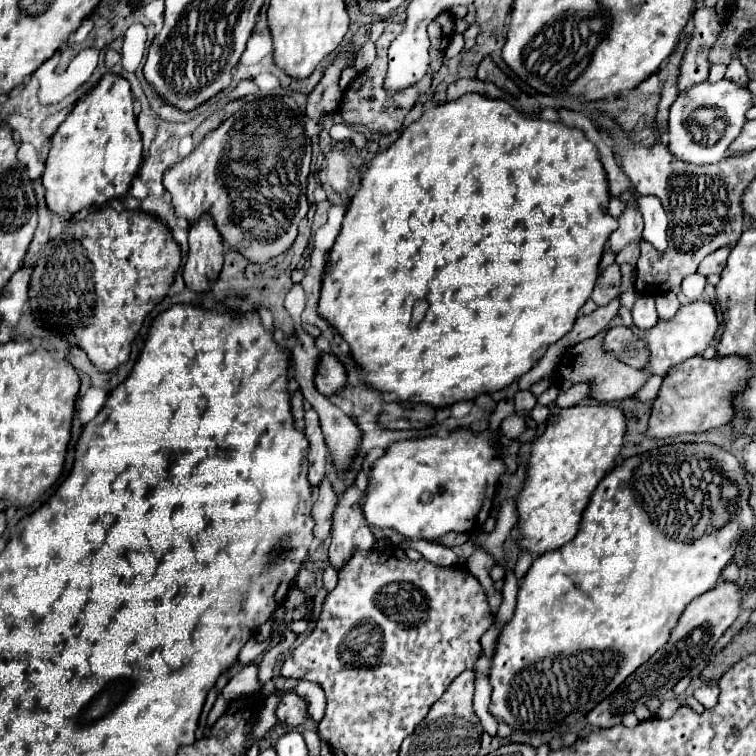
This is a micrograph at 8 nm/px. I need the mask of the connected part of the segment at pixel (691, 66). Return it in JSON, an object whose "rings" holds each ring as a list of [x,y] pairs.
{"rings":[[[699,7],[693,15],[693,23],[695,29],[687,43],[687,51],[681,61],[681,75],[677,79],[679,93],[707,79],[711,69],[711,63],[707,63],[707,51],[711,49],[711,43],[715,43],[715,35],[723,29],[723,19],[717,17],[711,7]]]}

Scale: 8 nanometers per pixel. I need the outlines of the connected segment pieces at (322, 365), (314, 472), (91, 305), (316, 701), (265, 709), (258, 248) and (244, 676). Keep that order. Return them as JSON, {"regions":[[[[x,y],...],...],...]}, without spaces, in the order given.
{"regions":[[[[321,353],[315,373],[315,387],[321,395],[331,397],[339,391],[339,387],[345,387],[345,369],[331,353]]],[[[315,409],[305,411],[305,437],[309,441],[309,453],[307,453],[307,461],[309,461],[309,485],[315,489],[319,487],[321,479],[325,477],[325,465],[327,465],[327,445],[319,427],[319,417],[315,413]]],[[[101,207],[75,219],[57,241],[45,245],[31,273],[31,313],[41,327],[61,335],[71,347],[83,349],[99,371],[109,373],[129,359],[131,343],[141,329],[143,319],[157,303],[163,301],[179,267],[179,245],[171,239],[171,231],[167,231],[159,219],[151,219],[151,215],[143,215],[143,211],[129,209],[119,213],[113,207]]],[[[299,681],[297,689],[293,689],[293,691],[307,701],[309,717],[319,725],[319,721],[321,721],[323,715],[325,715],[325,695],[323,695],[323,689],[319,689],[317,683]]],[[[275,693],[275,695],[271,695],[271,697],[265,699],[265,703],[263,703],[263,707],[261,707],[261,711],[259,711],[259,719],[257,719],[257,723],[255,723],[255,729],[251,731],[251,739],[249,739],[249,745],[247,745],[247,747],[251,747],[255,741],[259,741],[259,739],[277,723],[275,707],[277,707],[277,699],[279,699],[281,695],[283,695],[283,693]]],[[[261,97],[257,101],[249,101],[245,103],[245,107],[241,111],[237,111],[231,119],[227,119],[225,123],[221,123],[221,127],[217,127],[211,135],[207,135],[197,147],[195,151],[183,159],[181,163],[177,163],[173,169],[169,169],[165,175],[163,175],[163,185],[165,189],[171,193],[173,197],[173,209],[175,209],[175,217],[177,219],[185,219],[189,225],[195,223],[195,219],[199,219],[201,215],[211,215],[213,221],[215,221],[215,227],[221,235],[221,239],[237,253],[241,253],[249,263],[267,263],[271,261],[273,257],[281,255],[283,251],[287,251],[295,237],[297,237],[297,227],[301,223],[301,219],[307,215],[309,211],[309,203],[307,203],[307,175],[309,175],[309,163],[311,163],[311,139],[309,135],[305,133],[305,115],[299,111],[297,103],[291,99],[291,97]]],[[[247,665],[231,677],[231,681],[223,689],[223,697],[231,703],[231,701],[237,701],[241,697],[249,697],[251,693],[257,691],[257,687],[259,687],[257,665]]]]}

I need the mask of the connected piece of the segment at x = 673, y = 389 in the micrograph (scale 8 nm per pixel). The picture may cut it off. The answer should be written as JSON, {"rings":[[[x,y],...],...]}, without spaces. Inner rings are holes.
{"rings":[[[691,357],[665,375],[663,385],[653,401],[649,427],[645,431],[651,439],[665,439],[683,433],[703,433],[733,419],[733,397],[741,391],[751,377],[749,361],[743,357]]]}

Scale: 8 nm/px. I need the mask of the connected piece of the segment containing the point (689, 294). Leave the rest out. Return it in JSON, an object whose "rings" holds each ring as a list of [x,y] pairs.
{"rings":[[[695,273],[695,275],[689,275],[683,279],[681,283],[681,293],[689,299],[689,301],[695,301],[703,295],[703,289],[705,289],[705,277]]]}

